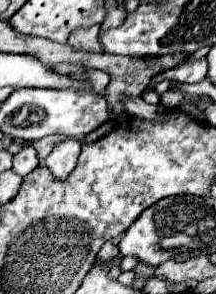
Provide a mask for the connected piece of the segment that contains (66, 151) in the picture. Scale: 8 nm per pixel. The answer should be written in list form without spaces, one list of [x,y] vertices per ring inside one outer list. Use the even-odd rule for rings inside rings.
[[[70,139],[70,141],[64,141],[60,145],[56,145],[52,149],[52,153],[48,155],[46,159],[46,167],[52,171],[52,175],[58,179],[58,181],[64,181],[70,177],[70,173],[76,169],[76,163],[78,163],[78,157],[80,157],[80,147],[82,143],[78,139]]]

